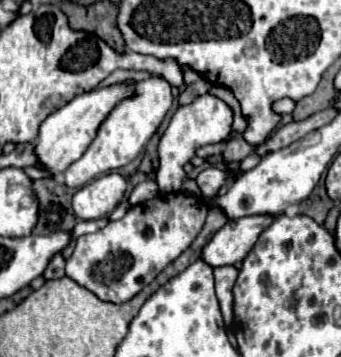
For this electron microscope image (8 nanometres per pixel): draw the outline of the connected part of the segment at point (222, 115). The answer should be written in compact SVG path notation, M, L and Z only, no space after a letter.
M209 92L195 98L191 104L179 106L159 142L159 168L155 172L155 180L159 184L161 194L173 194L173 192L181 190L185 174L177 174L177 170L181 170L183 164L189 162L189 158L195 154L195 148L205 146L205 144L223 142L229 138L231 130L233 130L231 108L221 98L217 98Z

